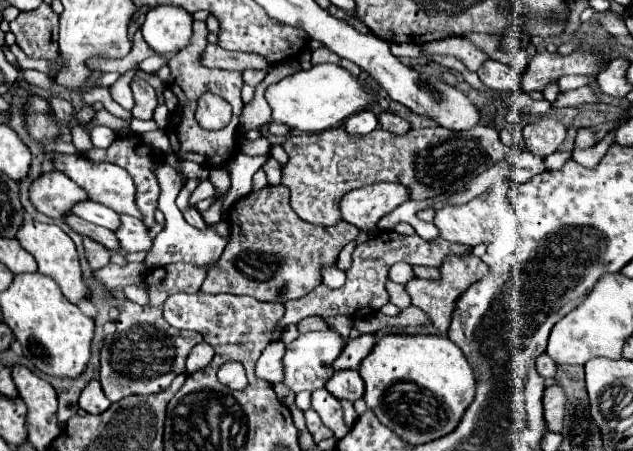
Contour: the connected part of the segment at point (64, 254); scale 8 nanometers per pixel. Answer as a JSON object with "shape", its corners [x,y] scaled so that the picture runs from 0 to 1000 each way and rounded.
{"shape":[[[41,488],[25,519],[25,532],[35,541],[35,550],[41,550],[57,585],[60,585],[60,603],[79,612],[98,643],[98,652],[111,665],[111,670],[123,670],[126,661],[139,656],[139,639],[130,625],[130,603],[126,603],[126,581],[123,581],[123,563],[117,550],[117,537],[111,532],[111,523],[88,497],[63,497],[54,488]]]}

